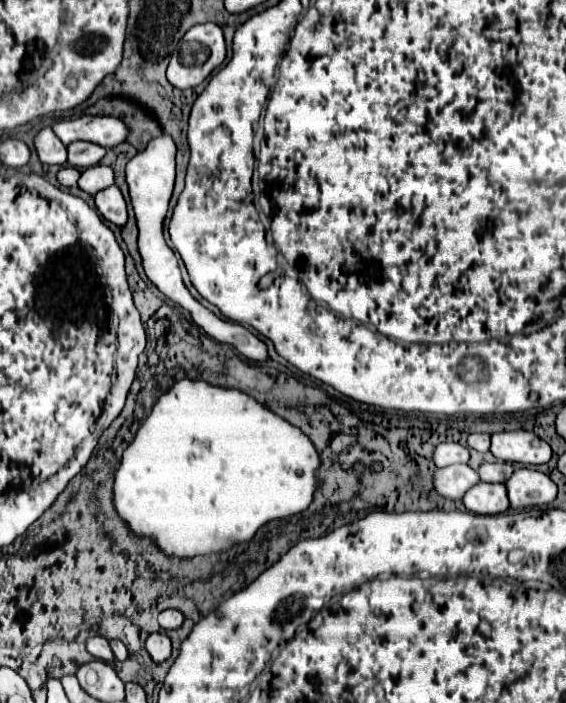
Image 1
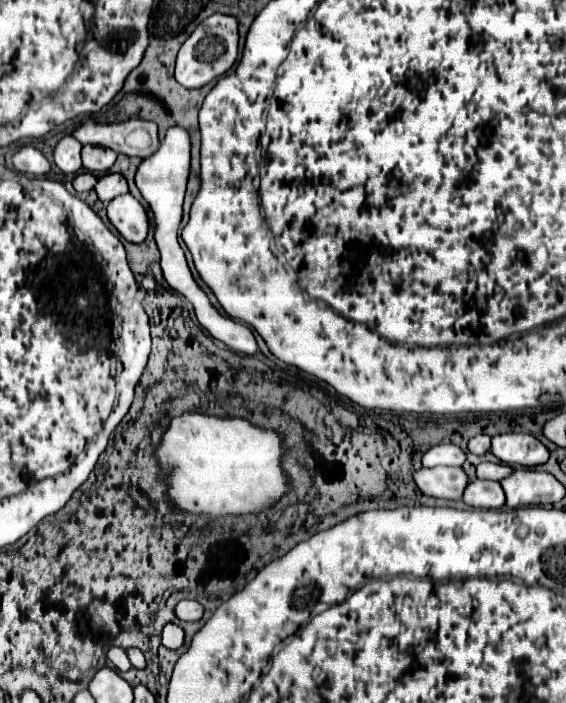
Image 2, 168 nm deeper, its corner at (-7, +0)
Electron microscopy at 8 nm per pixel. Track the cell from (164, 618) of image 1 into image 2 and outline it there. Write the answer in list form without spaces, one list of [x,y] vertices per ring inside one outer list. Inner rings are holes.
[[[182,600],[176,606],[176,616],[180,620],[186,620],[186,622],[200,620],[202,614],[204,614],[204,606],[200,606],[200,602],[196,602],[196,600]]]

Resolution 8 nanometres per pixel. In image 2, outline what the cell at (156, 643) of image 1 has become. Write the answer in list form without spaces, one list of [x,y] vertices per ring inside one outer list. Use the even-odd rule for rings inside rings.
[[[172,622],[166,624],[164,632],[162,632],[162,644],[166,648],[172,648],[172,650],[180,648],[184,644],[184,630],[178,624],[172,624]]]

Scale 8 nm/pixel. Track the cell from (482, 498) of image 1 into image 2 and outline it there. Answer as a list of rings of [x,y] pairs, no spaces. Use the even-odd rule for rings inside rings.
[[[472,480],[464,490],[464,502],[476,508],[502,508],[504,506],[504,490],[498,482],[492,480]]]

